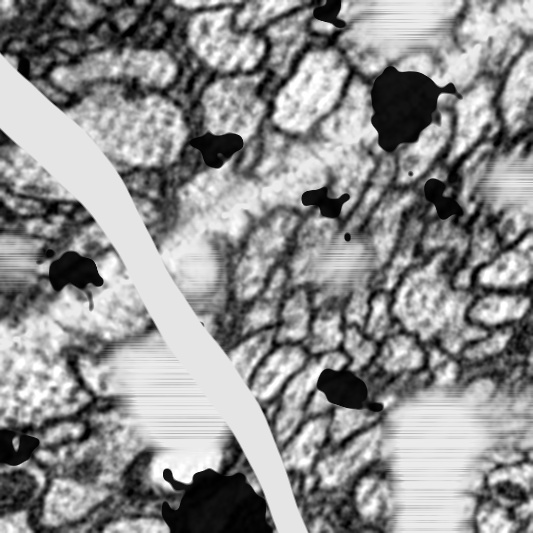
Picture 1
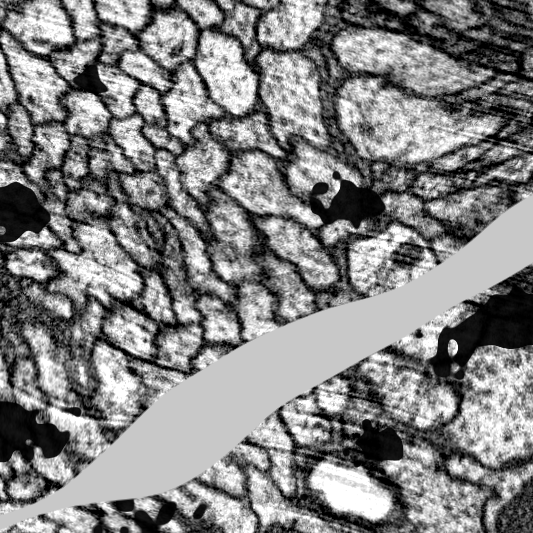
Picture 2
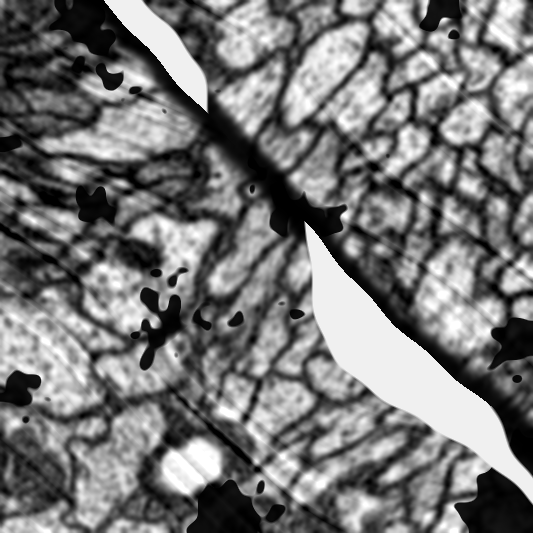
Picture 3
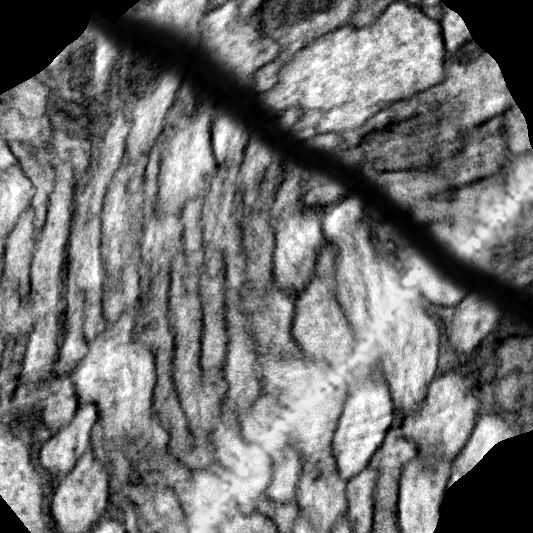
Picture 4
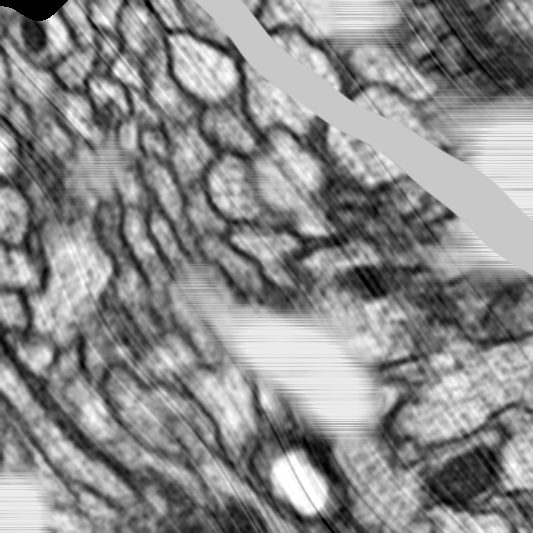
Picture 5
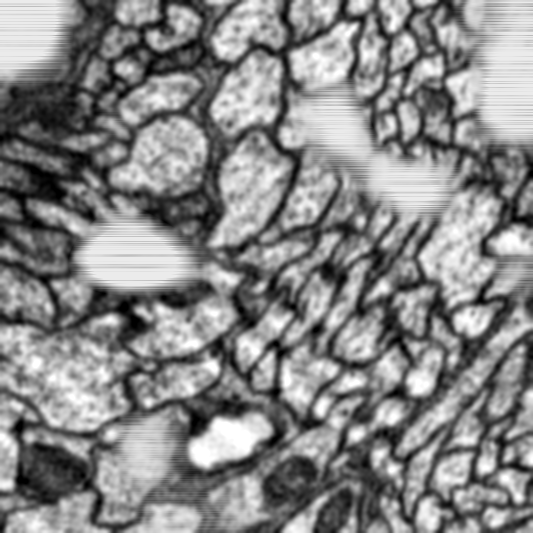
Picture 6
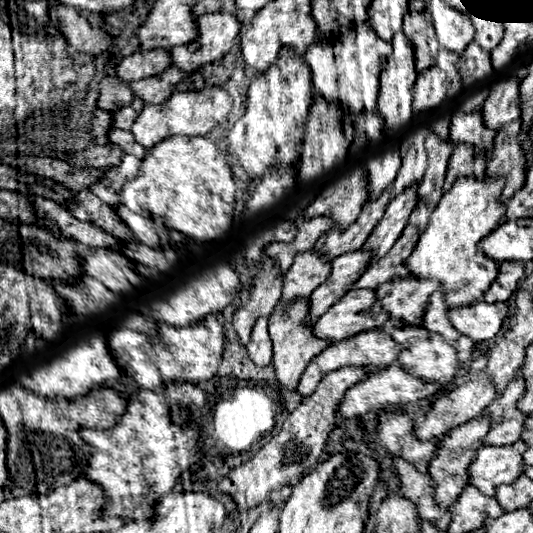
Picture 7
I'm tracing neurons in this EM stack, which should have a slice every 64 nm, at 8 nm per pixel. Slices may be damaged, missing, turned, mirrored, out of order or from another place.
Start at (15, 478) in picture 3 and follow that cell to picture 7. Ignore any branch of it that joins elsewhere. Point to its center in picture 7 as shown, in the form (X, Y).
(45, 446)

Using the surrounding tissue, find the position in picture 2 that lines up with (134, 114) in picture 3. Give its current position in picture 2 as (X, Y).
(394, 112)

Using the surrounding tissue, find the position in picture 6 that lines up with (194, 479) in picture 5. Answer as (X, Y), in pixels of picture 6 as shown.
(339, 447)

